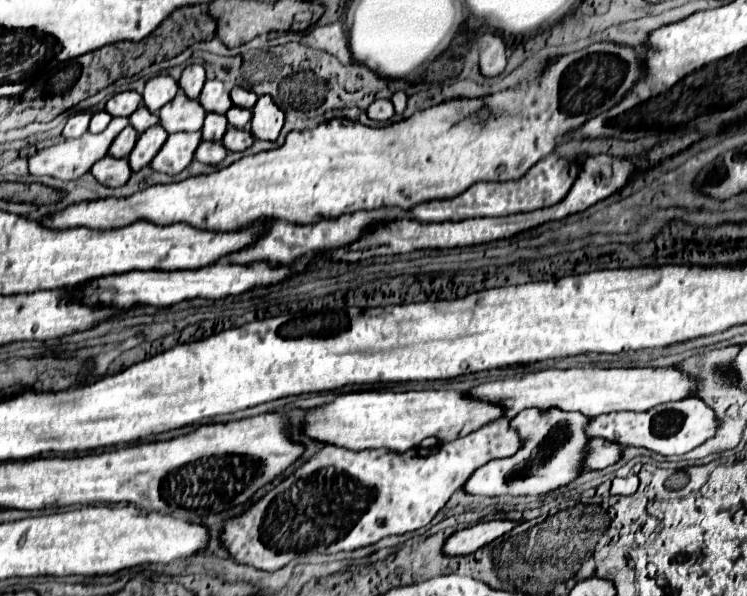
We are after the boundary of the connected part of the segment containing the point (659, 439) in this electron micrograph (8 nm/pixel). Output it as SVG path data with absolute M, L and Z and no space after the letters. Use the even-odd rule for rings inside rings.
M684 398L678 402L666 402L662 406L654 406L646 412L610 412L602 414L588 422L584 428L586 436L592 438L604 438L620 446L638 446L648 448L652 452L658 452L662 456L682 456L702 442L706 442L710 436L714 436L718 428L716 414L698 398Z

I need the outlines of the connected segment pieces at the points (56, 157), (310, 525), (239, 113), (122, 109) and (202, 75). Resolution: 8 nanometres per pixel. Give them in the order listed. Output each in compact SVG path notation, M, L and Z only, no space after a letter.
M112 118L110 126L108 126L104 132L100 132L100 134L90 134L90 132L86 132L86 134L82 134L82 136L76 138L76 140L74 140L74 138L72 138L72 140L64 140L64 142L58 142L58 144L54 144L54 146L48 146L48 148L44 148L44 150L38 150L34 156L28 158L28 172L30 172L32 176L52 176L52 178L58 178L58 180L64 180L64 182L76 180L76 178L80 178L82 174L86 174L86 172L94 166L96 160L100 160L100 158L104 158L104 156L108 154L110 144L114 142L114 138L116 138L128 124L130 124L128 118Z
M492 420L476 432L462 436L454 442L436 444L434 448L410 448L406 452L394 452L388 448L350 452L344 448L324 446L310 460L306 460L298 470L284 478L276 488L256 500L240 516L222 522L222 546L230 552L232 560L238 564L248 564L258 570L276 572L284 568L290 560L306 554L336 554L350 552L380 542L386 536L398 536L414 532L438 514L438 510L448 502L448 498L462 488L474 470L496 458L514 456L522 448L520 434L510 426L510 420Z
M232 106L228 112L226 112L226 118L230 122L230 126L234 128L244 128L250 118L252 118L252 110L246 110L246 108L240 108L240 106Z
M134 90L130 92L120 92L114 94L108 102L106 102L106 112L112 116L130 116L142 102L142 96Z
M194 64L194 66L188 66L186 68L186 78L184 78L184 72L182 72L182 78L180 78L180 88L186 92L186 96L190 98L198 98L200 92L202 92L202 86L206 82L206 72L200 64Z

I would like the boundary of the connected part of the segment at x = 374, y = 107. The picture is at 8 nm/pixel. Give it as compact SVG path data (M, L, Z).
M376 100L370 104L368 108L368 116L372 120L378 120L378 122L386 122L394 116L394 106L390 100Z

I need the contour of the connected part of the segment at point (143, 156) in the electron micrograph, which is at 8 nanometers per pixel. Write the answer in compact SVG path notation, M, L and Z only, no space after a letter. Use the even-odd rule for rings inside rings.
M160 124L154 128L148 128L144 134L140 134L138 144L134 146L134 152L130 154L130 168L134 172L138 172L144 166L148 166L152 162L152 158L160 152L166 138L168 138L168 132Z

